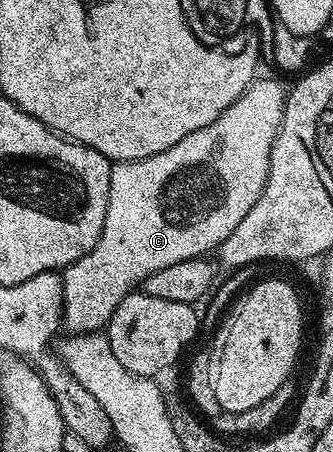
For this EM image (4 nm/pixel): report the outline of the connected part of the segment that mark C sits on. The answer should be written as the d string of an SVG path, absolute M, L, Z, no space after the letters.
M256 78L245 93L205 129L189 133L177 141L173 149L157 153L148 159L128 163L112 162L109 177L109 205L105 209L105 225L101 237L85 257L62 268L63 276L63 322L62 326L71 333L99 333L113 317L113 309L121 305L126 295L142 284L149 273L157 269L169 269L177 261L189 261L212 254L237 225L241 217L253 209L257 197L265 189L267 170L271 160L271 146L283 120L285 87L275 79Z

